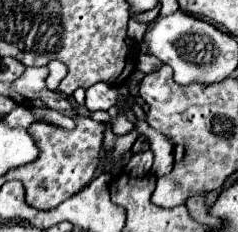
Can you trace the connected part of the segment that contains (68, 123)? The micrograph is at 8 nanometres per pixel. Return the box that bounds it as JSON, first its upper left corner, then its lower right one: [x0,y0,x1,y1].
[29,106,76,129]

